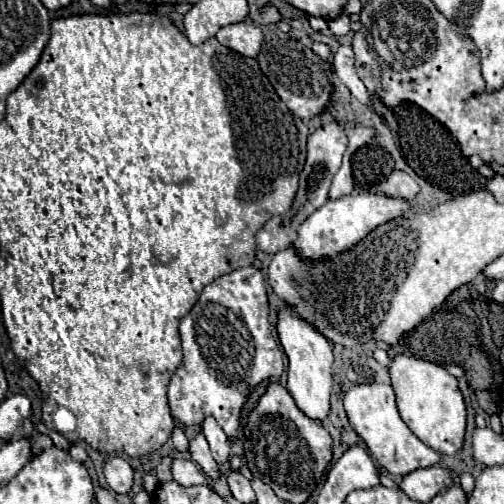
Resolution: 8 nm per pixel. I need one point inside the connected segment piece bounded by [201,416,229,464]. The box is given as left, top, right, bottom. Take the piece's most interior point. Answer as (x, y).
(217, 439)

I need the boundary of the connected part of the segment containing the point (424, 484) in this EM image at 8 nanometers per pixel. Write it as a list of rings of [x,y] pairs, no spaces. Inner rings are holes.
[[[431,466],[423,470],[413,470],[411,474],[403,476],[399,488],[415,502],[429,502],[435,494],[449,486],[451,480],[453,476],[449,476],[447,470]]]

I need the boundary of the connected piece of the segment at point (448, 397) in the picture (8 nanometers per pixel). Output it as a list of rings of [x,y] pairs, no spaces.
[[[395,356],[389,368],[391,386],[397,396],[397,408],[403,422],[411,428],[411,432],[441,454],[455,456],[459,454],[465,438],[465,402],[461,390],[457,388],[457,378],[451,376],[443,366],[415,358],[415,356]]]

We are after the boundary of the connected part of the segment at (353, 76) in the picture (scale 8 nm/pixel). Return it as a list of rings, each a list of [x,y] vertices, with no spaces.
[[[339,46],[339,48],[333,52],[333,70],[335,70],[335,74],[339,76],[339,80],[351,90],[351,94],[353,94],[359,102],[363,102],[363,104],[367,106],[367,104],[369,104],[369,100],[367,100],[367,90],[365,90],[363,82],[359,80],[357,72],[355,72],[351,46]]]

